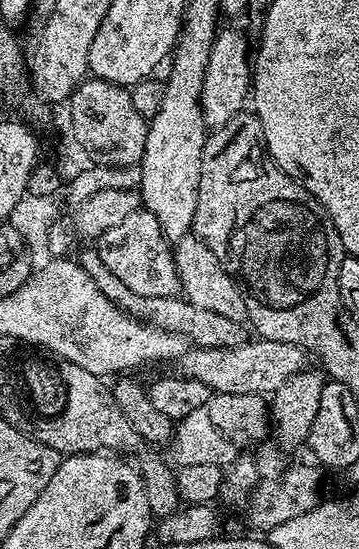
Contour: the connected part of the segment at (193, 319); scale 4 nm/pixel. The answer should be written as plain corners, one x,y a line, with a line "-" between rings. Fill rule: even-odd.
84,247
78,256
78,263
94,279
94,287
114,303
124,313
129,313
134,319
145,321
148,325
158,327
162,331
170,331
182,335
190,343
195,343
201,349
225,349
240,345
246,339
245,326
234,319
225,319
222,315
214,315
214,311
202,311
200,307
194,307
190,302
184,300
183,296
163,297
162,295
138,295
102,263
102,255
99,248

